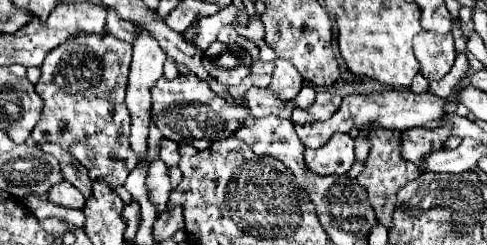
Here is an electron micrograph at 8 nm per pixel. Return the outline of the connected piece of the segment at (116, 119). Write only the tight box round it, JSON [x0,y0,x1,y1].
[33,43,137,189]

